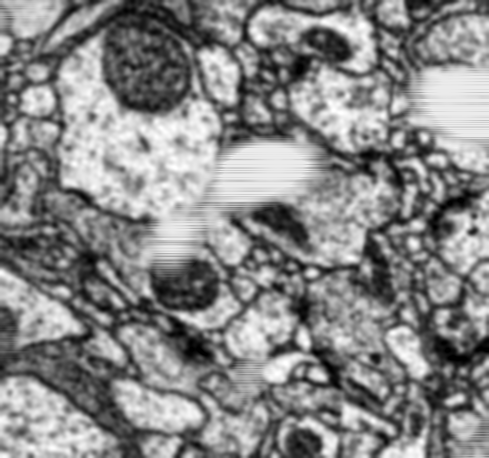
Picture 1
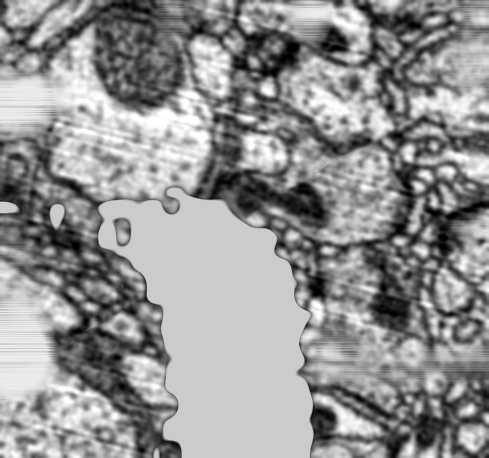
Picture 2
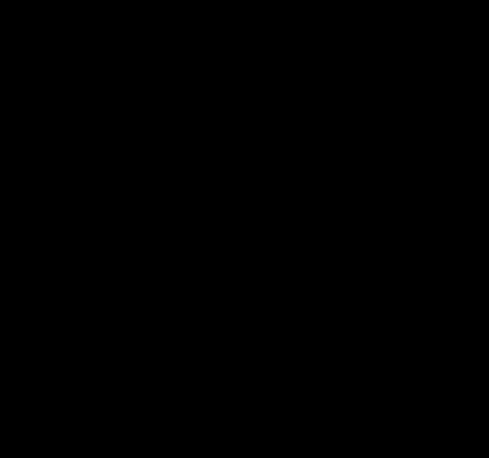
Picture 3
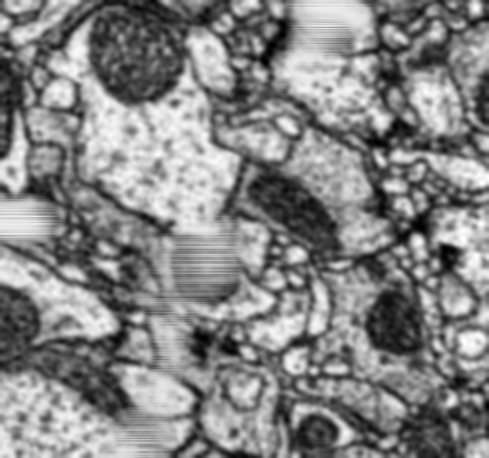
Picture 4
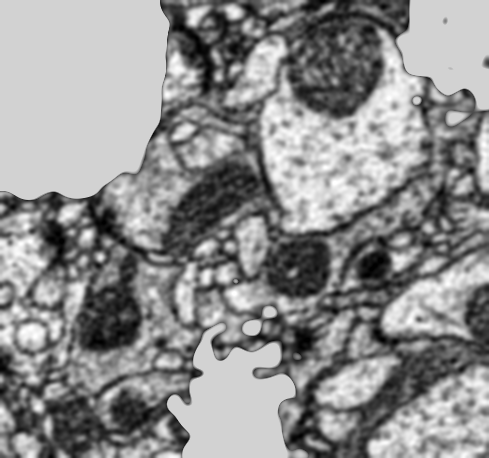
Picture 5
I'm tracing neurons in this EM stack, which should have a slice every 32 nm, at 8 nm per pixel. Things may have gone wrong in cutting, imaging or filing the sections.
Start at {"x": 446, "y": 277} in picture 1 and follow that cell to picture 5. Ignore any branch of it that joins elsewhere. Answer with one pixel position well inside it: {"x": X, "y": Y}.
{"x": 48, "y": 293}

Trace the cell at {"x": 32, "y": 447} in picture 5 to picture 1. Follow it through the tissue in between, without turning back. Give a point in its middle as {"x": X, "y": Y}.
{"x": 457, "y": 425}

